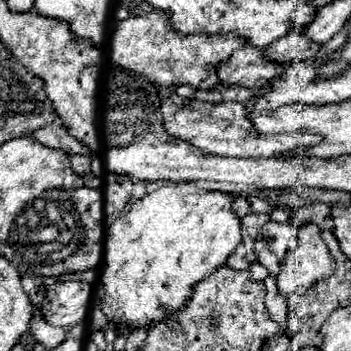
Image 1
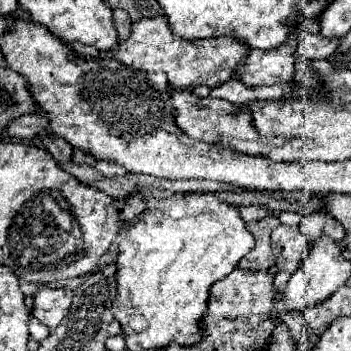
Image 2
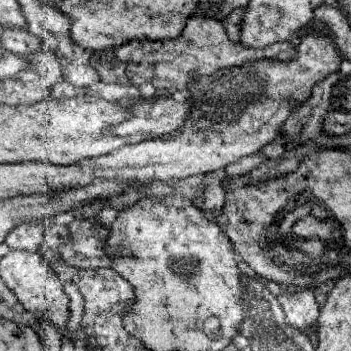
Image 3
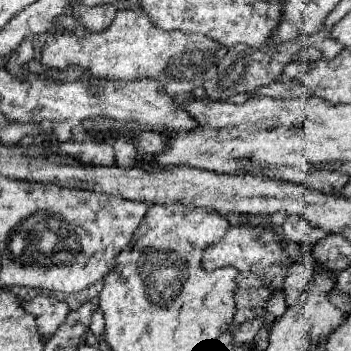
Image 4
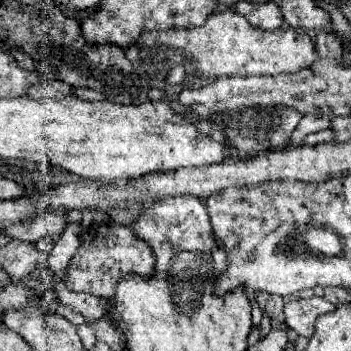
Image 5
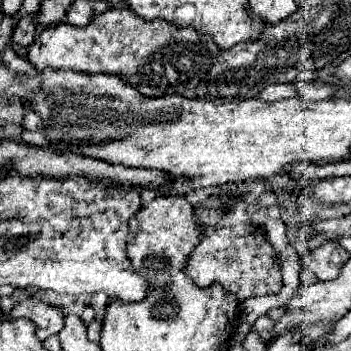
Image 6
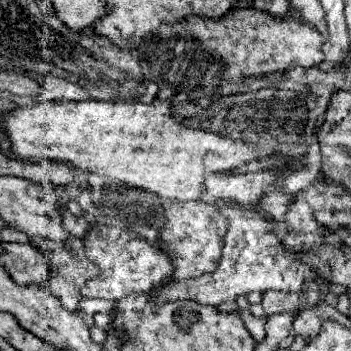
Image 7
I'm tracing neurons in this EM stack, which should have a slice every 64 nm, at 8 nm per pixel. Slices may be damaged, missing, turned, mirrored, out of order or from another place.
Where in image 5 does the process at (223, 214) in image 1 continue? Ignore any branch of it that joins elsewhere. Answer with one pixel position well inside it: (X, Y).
(187, 342)

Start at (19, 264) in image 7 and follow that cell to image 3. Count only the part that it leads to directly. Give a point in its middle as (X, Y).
(29, 237)

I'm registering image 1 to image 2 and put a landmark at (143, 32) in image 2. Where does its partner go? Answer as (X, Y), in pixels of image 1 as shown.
(126, 28)

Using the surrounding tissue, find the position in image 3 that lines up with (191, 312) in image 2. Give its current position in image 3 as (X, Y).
(159, 312)

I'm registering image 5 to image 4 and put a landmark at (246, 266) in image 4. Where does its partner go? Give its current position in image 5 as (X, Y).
(104, 266)

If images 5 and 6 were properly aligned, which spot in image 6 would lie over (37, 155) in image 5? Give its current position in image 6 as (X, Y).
(313, 155)

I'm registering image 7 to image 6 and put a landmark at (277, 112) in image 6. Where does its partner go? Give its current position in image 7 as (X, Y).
(73, 112)

